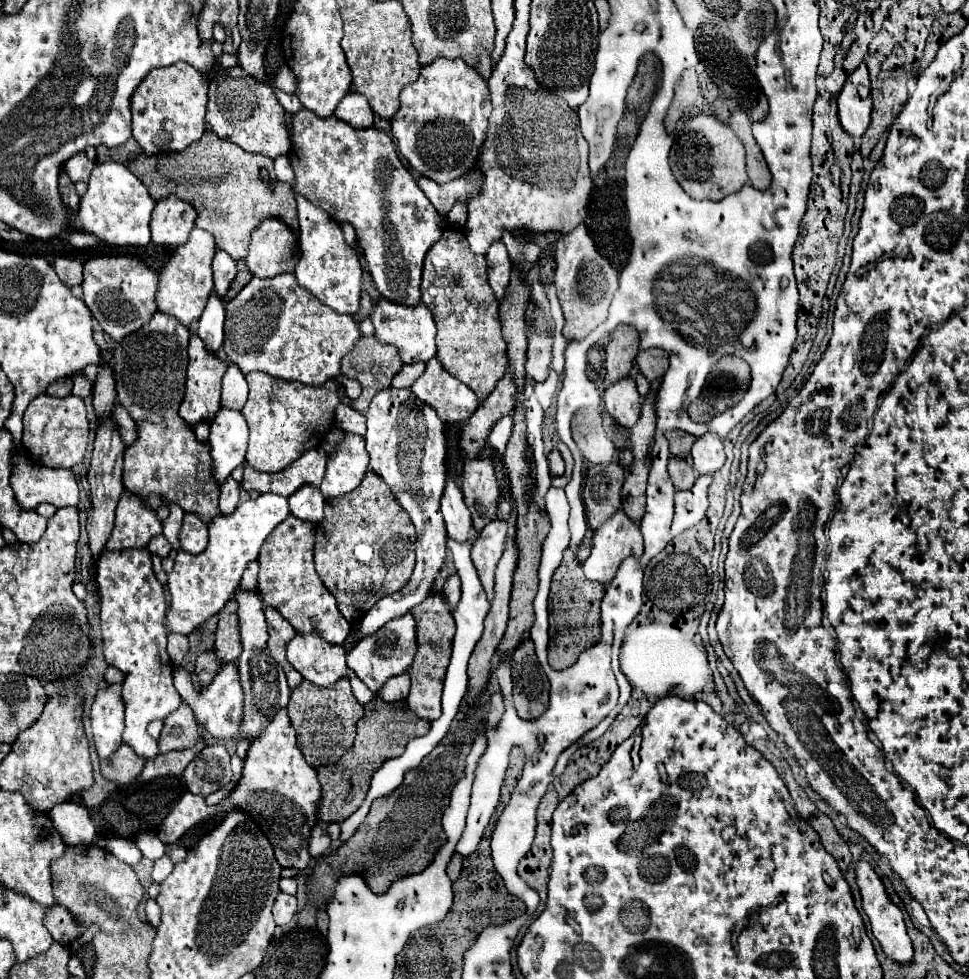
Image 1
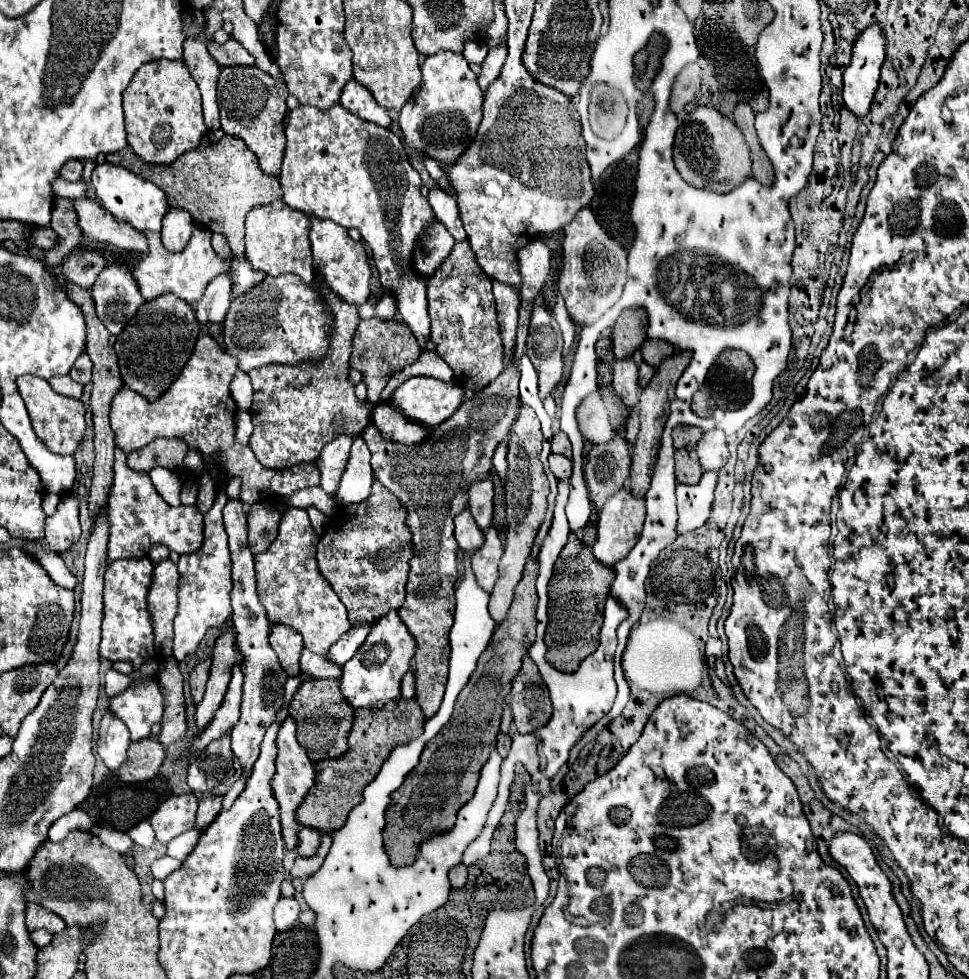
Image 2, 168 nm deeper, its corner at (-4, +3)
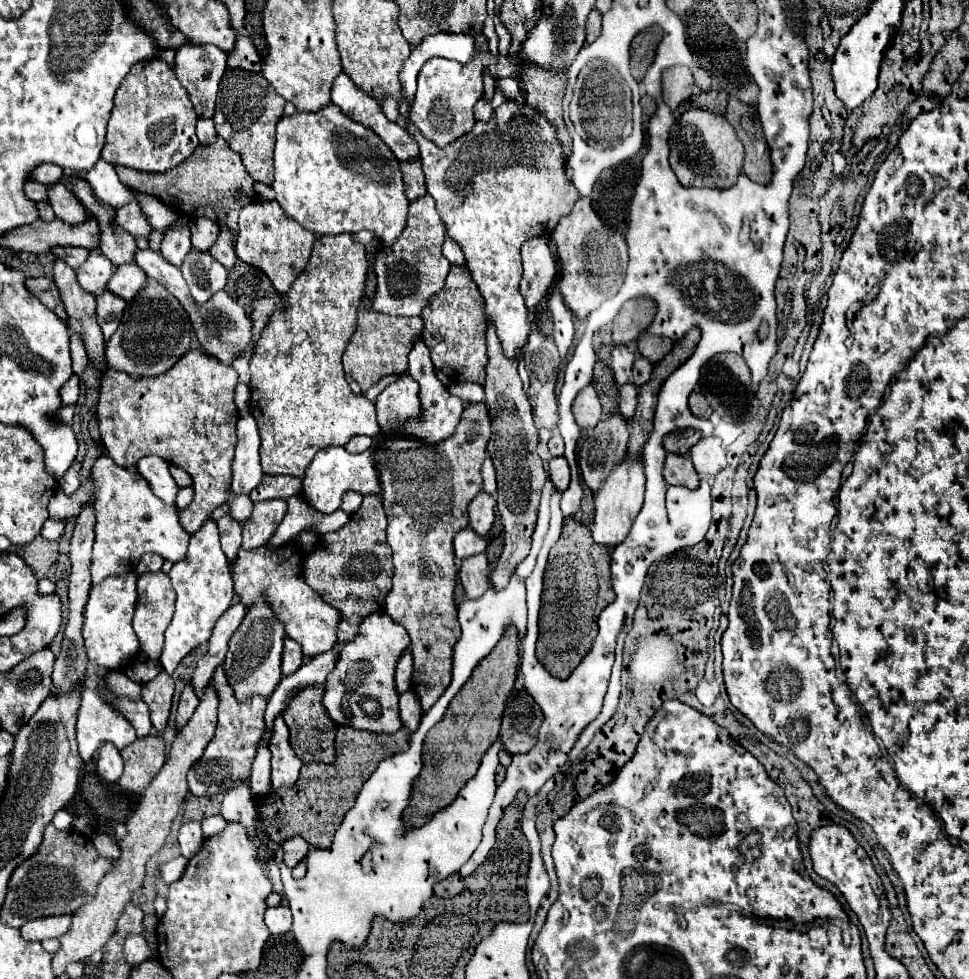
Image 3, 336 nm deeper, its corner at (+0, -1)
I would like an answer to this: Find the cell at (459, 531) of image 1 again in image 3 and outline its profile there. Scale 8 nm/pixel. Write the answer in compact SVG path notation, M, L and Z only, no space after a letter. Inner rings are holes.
M470 527L462 529L454 537L454 551L458 559L472 557L476 553L482 553L486 549L486 539L482 539L478 533L474 533Z

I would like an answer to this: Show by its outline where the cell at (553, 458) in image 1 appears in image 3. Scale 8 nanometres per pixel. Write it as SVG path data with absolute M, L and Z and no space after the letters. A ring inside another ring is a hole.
M554 457L548 465L548 473L550 473L550 479L552 483L556 485L558 491L564 491L570 483L570 467L568 467L568 461L564 457Z

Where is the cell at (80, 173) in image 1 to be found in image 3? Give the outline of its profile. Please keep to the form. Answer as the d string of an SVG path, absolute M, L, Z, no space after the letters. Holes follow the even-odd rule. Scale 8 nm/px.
M44 163L44 165L36 167L32 179L36 179L36 181L40 181L40 183L44 183L44 185L50 187L50 185L60 183L60 181L62 181L62 175L64 175L62 167L58 167L58 165L50 165L50 163Z

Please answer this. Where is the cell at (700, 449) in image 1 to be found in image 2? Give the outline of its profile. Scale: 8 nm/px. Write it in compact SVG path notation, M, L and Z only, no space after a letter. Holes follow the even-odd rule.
M720 429L706 431L696 445L696 455L704 471L718 471L730 457L726 447L726 435Z

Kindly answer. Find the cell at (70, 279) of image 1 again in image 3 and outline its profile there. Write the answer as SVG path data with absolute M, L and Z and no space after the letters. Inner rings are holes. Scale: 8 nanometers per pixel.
M90 253L90 257L76 269L76 279L84 291L96 295L98 291L106 289L106 283L112 277L112 273L114 265L108 259L104 259L104 255Z

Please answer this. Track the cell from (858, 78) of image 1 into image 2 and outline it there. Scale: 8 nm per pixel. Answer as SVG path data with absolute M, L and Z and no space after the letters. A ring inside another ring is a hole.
M874 23L870 27L866 27L854 41L854 47L852 47L852 61L850 65L844 69L844 103L846 107L858 115L858 117L864 117L868 115L870 111L870 105L872 105L872 99L874 99L874 93L878 89L878 81L880 81L880 67L884 63L884 57L886 57L886 35L880 27L880 23Z

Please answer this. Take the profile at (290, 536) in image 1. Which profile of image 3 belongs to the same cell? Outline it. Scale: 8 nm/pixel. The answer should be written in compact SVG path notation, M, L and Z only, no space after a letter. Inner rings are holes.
M292 545L260 547L254 551L240 549L238 563L232 567L232 579L234 591L240 595L244 607L252 607L260 599L268 603L278 621L284 625L286 637L298 641L306 657L314 657L336 645L340 611L322 601L320 593L312 591L312 587L306 585L302 575L304 561L306 555L302 555L302 551L294 549Z

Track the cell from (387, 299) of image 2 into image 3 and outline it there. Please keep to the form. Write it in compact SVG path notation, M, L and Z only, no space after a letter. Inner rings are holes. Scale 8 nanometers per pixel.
M430 195L418 197L410 203L408 209L408 227L404 235L388 247L388 251L380 251L374 261L374 271L378 277L376 297L374 297L374 311L386 315L402 315L414 317L426 307L428 299L444 287L444 279L448 275L450 263L442 255L442 241L444 241L446 227L432 203Z

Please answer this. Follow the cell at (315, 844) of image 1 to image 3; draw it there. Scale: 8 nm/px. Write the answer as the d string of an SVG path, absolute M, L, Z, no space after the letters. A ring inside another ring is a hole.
M288 839L284 845L282 845L282 849L284 849L284 863L288 865L288 867L294 867L294 865L298 865L306 855L308 855L308 849L310 849L310 845L306 843L306 839Z

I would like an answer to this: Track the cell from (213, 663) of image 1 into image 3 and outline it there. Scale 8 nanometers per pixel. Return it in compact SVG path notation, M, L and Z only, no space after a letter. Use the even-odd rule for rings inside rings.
M186 683L184 691L182 691L182 697L180 697L180 705L178 705L178 715L176 715L176 727L180 729L194 713L194 709L198 707L200 699L198 699L198 693L196 689L192 689L192 683Z

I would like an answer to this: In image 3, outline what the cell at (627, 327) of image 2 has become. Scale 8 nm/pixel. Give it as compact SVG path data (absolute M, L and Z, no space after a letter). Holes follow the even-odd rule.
M644 297L626 301L614 319L614 327L612 327L614 343L628 345L636 341L642 333L646 333L654 315L656 315L654 301L644 299Z

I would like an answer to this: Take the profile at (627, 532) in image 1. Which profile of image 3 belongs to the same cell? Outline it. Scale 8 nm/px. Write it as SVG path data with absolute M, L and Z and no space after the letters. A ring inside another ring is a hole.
M626 457L614 471L608 475L602 491L596 495L596 519L592 527L592 539L600 547L618 547L630 533L632 523L636 515L642 509L642 499L644 499L644 473L642 473L642 459L638 457Z

